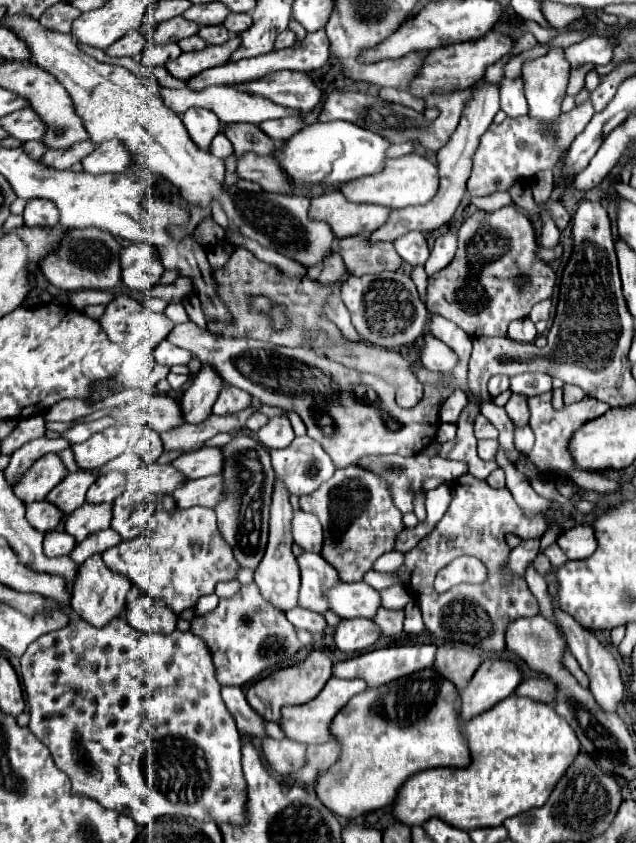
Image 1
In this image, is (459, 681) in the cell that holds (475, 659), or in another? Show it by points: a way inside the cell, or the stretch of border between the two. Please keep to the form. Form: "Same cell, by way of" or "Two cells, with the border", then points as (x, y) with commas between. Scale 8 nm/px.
Same cell, by way of (466, 670)

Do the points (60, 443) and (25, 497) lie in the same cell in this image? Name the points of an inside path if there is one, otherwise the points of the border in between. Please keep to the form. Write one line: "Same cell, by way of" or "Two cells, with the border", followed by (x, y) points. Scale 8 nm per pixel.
Two cells, with the border (11, 484), (16, 483), (16, 479), (20, 475), (25, 474), (25, 472), (38, 459), (41, 459), (43, 456), (52, 453), (57, 453)

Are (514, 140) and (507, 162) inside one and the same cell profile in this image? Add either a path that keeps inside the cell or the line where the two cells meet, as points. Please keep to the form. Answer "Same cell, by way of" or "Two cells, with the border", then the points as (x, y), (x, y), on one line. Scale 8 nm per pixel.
Same cell, by way of (510, 150)

